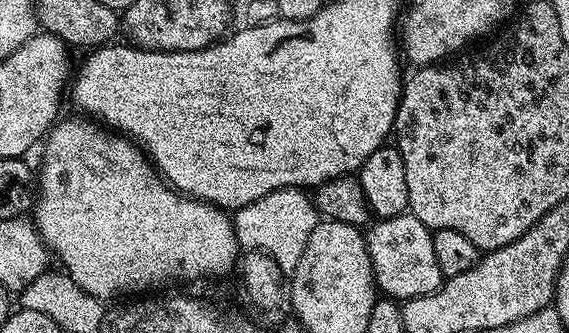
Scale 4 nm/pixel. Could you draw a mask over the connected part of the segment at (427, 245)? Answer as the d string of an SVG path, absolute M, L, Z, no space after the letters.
M407 211L395 217L375 220L365 230L364 236L375 286L381 292L383 289L387 298L401 303L413 297L428 295L441 287L444 278L440 263L436 263L434 234L428 226L420 223L420 219L416 219L413 213Z

